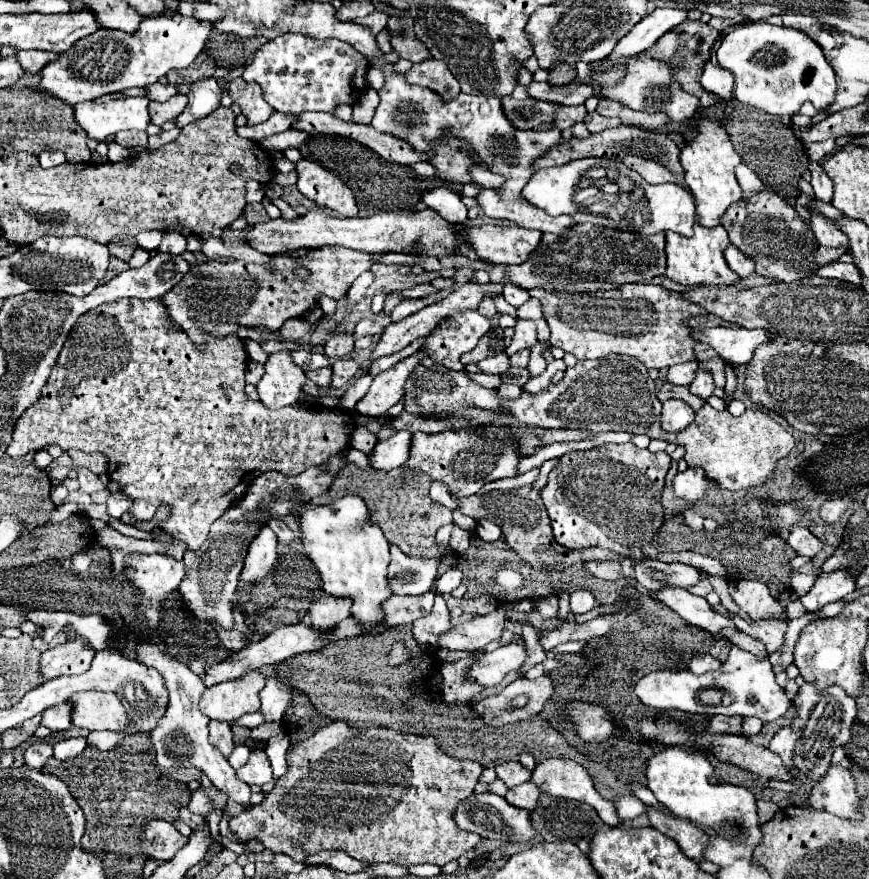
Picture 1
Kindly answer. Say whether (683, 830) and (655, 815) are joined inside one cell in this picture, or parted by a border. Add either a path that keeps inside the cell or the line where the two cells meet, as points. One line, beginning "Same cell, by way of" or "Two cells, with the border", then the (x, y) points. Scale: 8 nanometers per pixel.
Same cell, by way of (670, 822)

